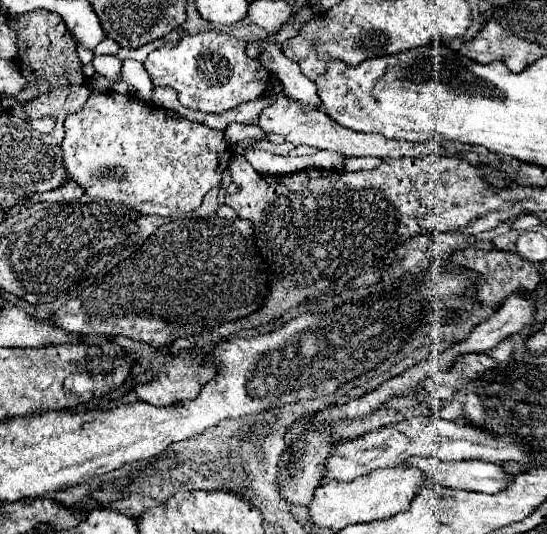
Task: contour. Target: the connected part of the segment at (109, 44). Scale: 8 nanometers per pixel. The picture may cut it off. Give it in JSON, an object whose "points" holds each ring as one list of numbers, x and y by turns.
{"points":[[106,37,102,43,98,43,98,45,94,47,94,55,116,55,118,49,120,49,120,45,116,45,114,39]]}

